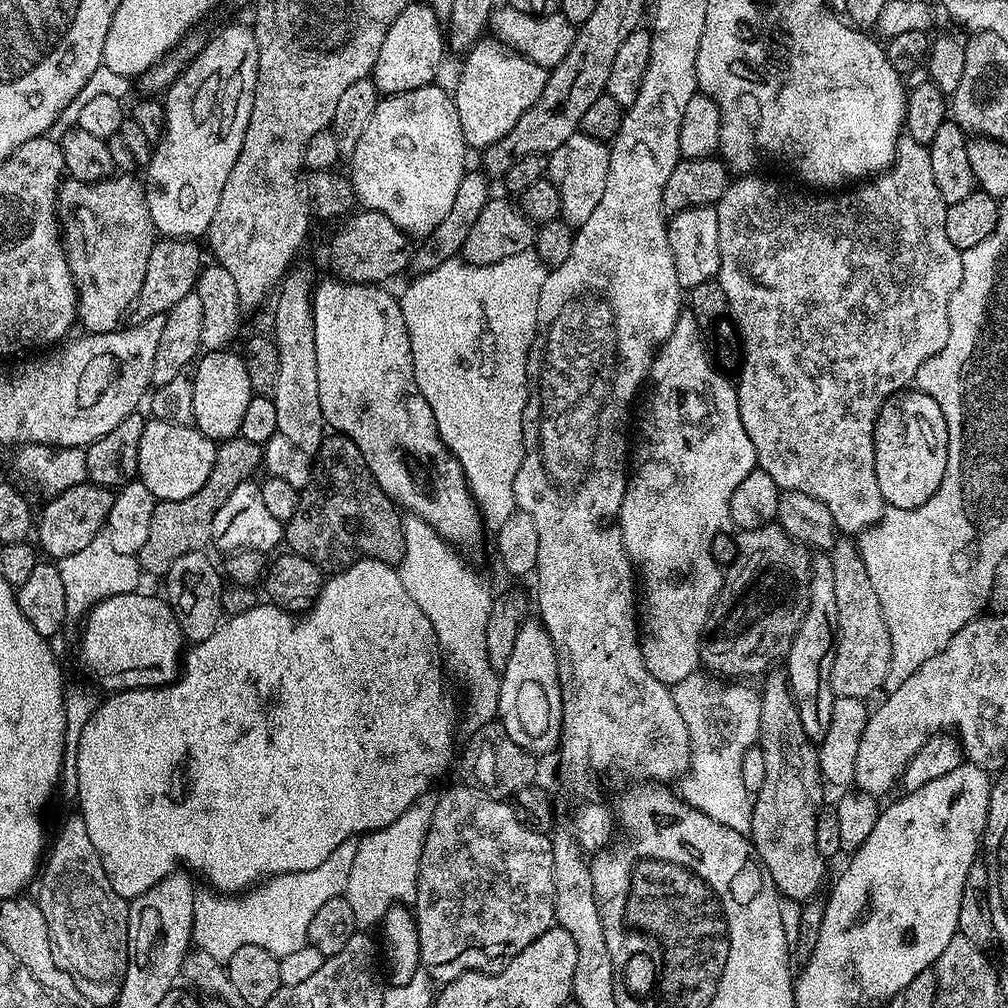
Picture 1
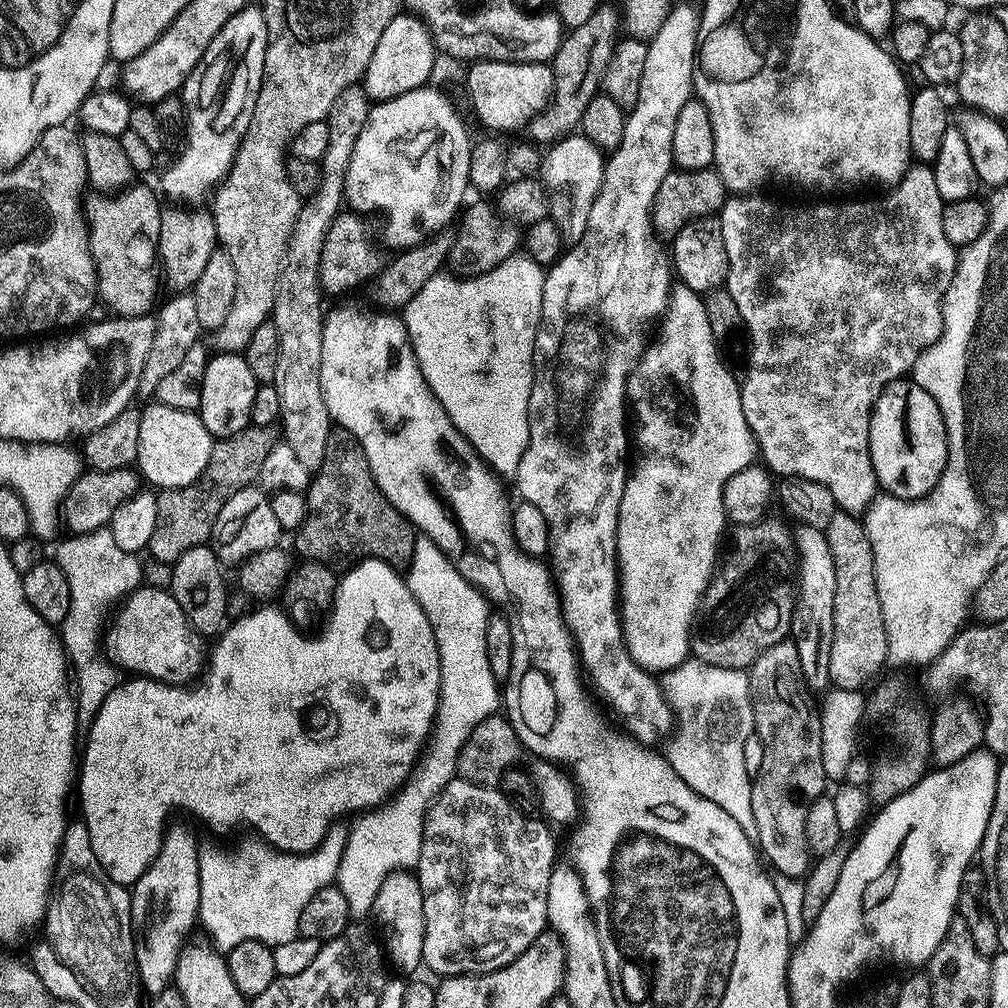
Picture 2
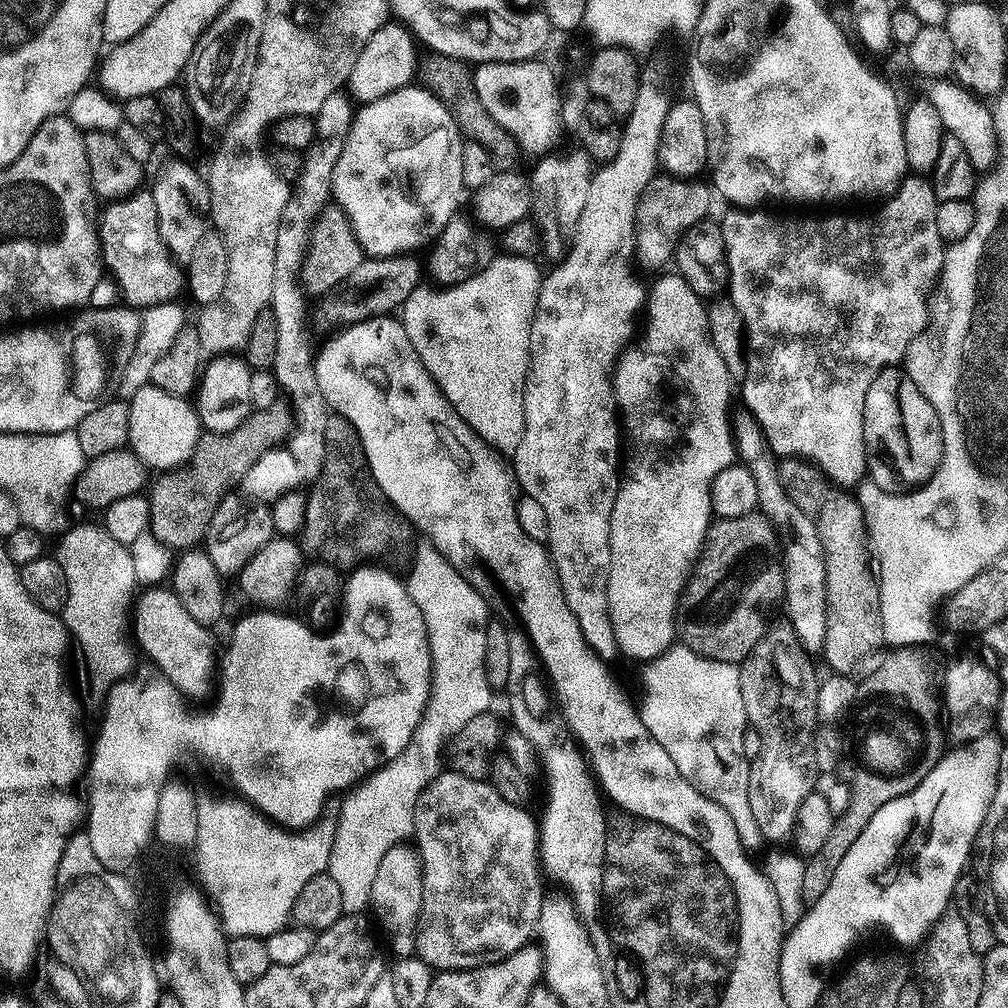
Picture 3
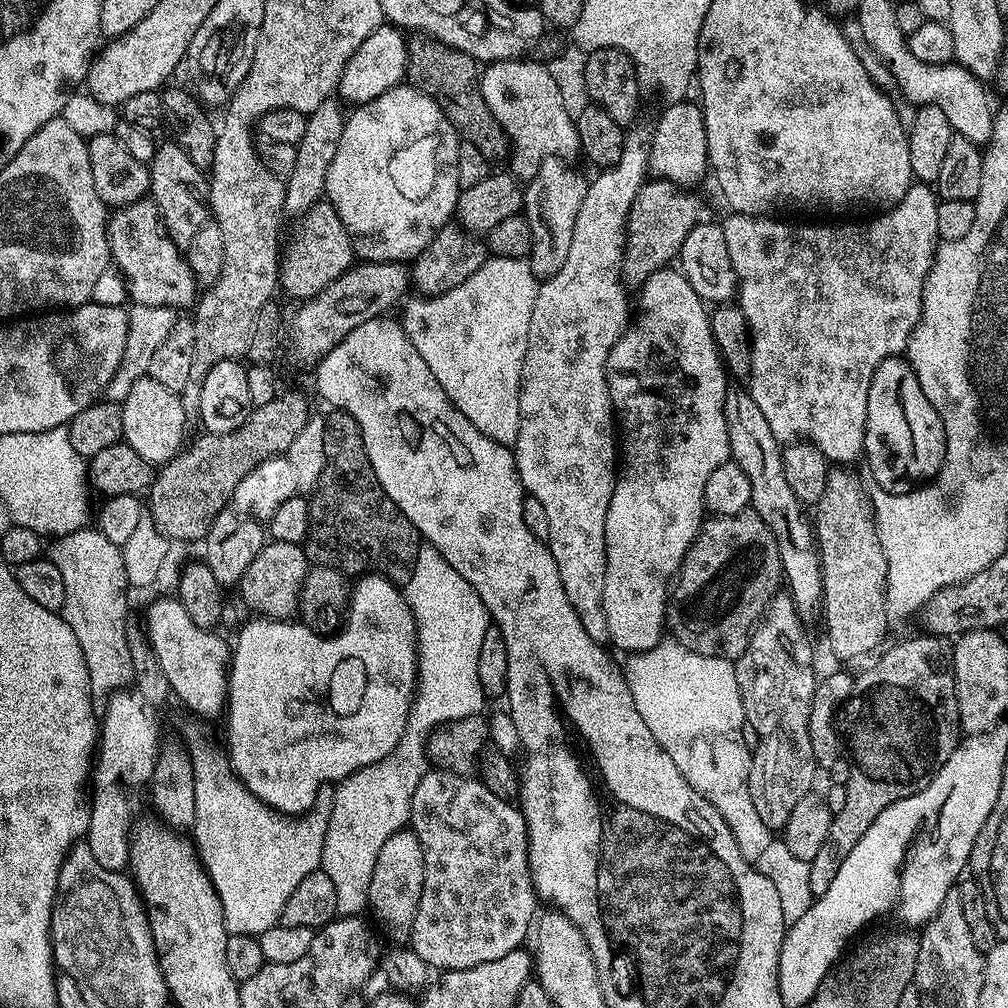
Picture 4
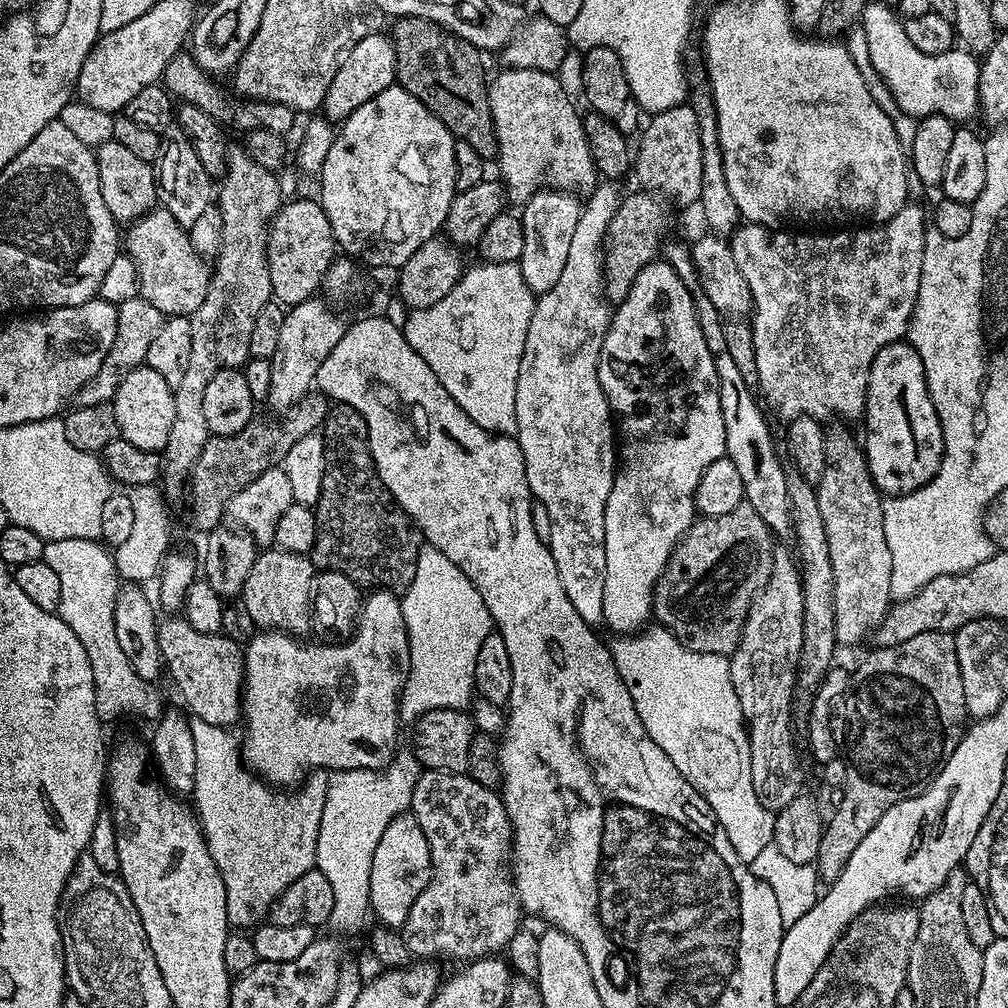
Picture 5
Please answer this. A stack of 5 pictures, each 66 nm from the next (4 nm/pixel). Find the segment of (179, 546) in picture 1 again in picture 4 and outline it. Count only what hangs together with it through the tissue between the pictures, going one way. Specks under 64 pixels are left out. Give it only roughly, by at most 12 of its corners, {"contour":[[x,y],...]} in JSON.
{"contour":[[300,392],[205,431],[157,471],[150,518],[203,541],[238,482],[285,455],[309,419]]}

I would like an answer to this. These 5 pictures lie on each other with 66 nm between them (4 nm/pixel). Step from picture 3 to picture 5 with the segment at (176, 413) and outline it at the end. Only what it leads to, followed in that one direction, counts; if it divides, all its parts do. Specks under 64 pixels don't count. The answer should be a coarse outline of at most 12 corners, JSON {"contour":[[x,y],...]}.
{"contour":[[130,370],[110,401],[122,439],[163,453],[174,389],[158,370]]}

